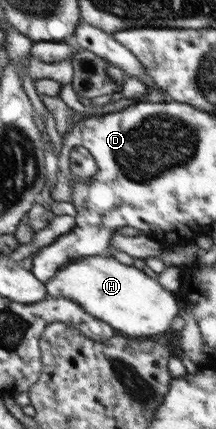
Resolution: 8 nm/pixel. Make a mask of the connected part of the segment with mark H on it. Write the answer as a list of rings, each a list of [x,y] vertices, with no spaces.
[[[110,255],[78,259],[60,269],[58,275],[44,285],[48,296],[70,299],[114,330],[132,337],[154,336],[170,331],[170,325],[178,313],[174,293],[166,290],[159,281],[148,277],[142,269],[124,265]]]

